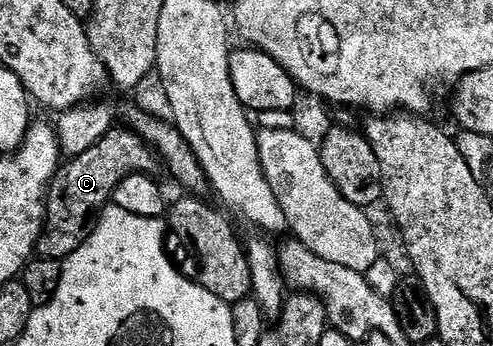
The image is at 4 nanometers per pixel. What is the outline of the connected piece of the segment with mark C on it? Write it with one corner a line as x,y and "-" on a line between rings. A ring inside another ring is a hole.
123,129
109,130
94,148
86,148
86,152
69,157
52,177
48,185
46,225
40,236
39,257
63,260
72,255
84,243
94,215
113,201
120,182
129,174
151,175
152,169
158,166
156,151
135,130

